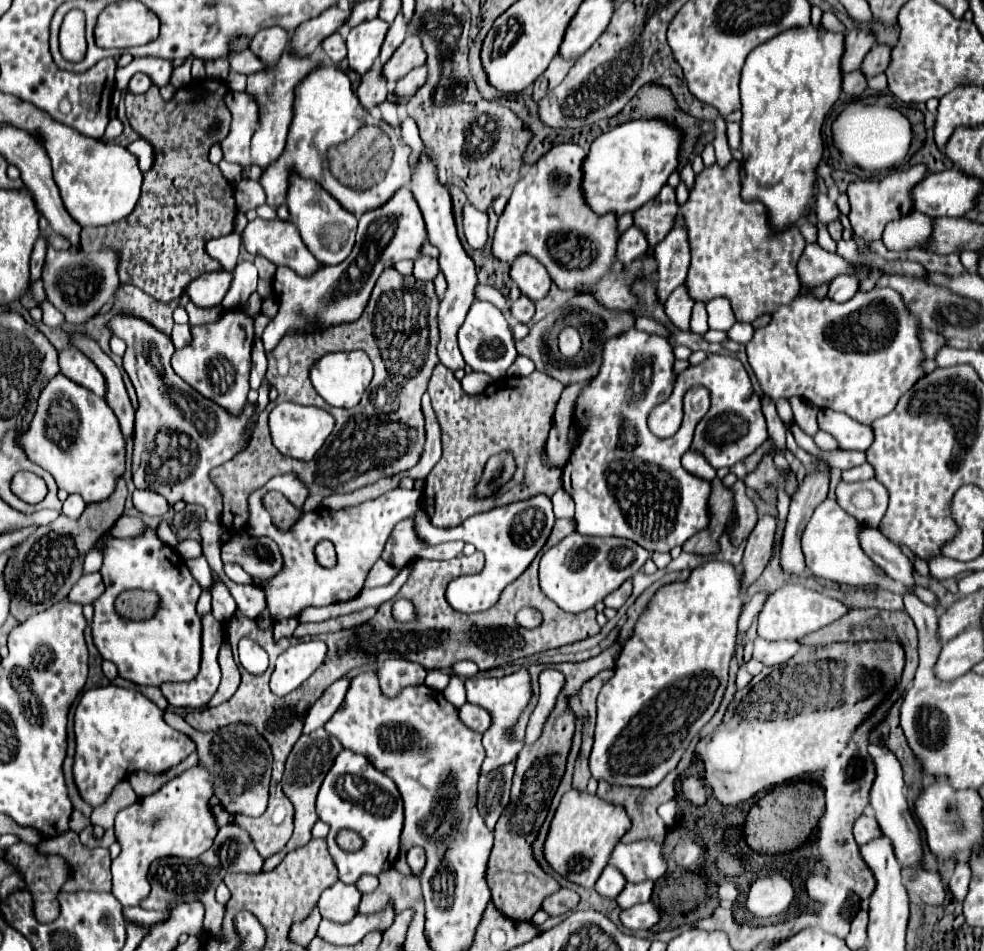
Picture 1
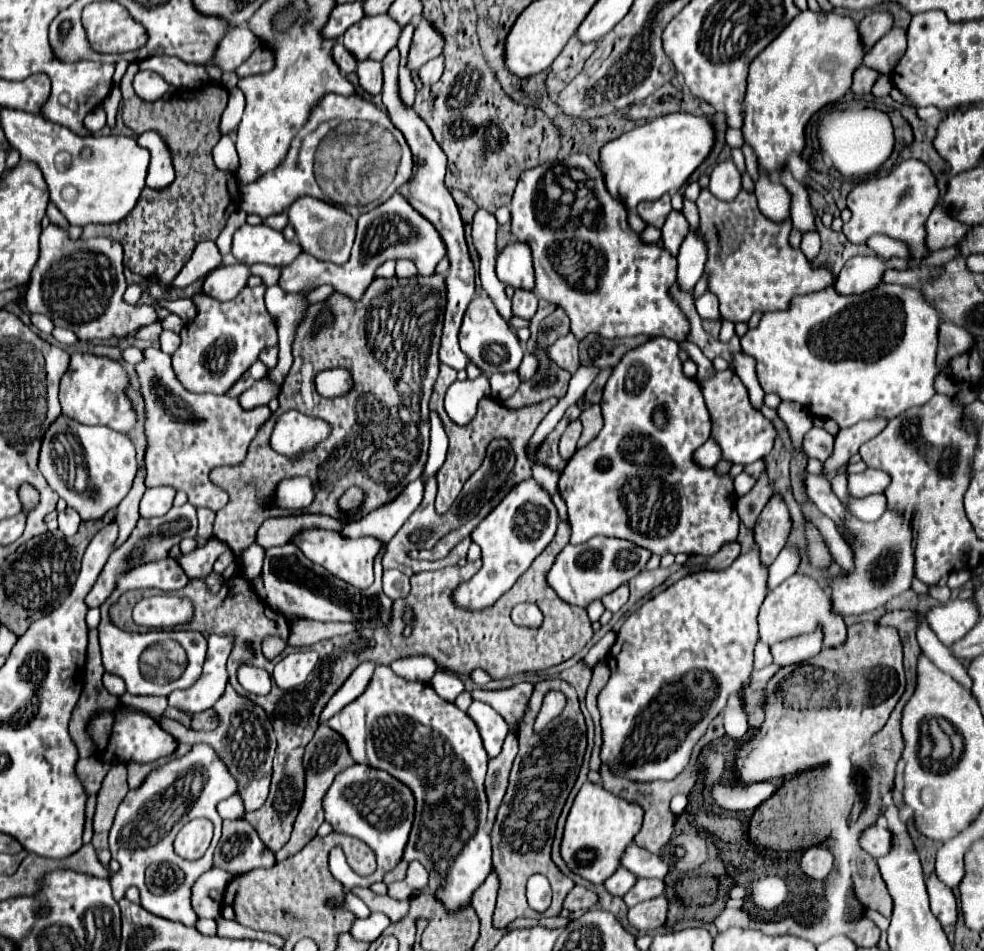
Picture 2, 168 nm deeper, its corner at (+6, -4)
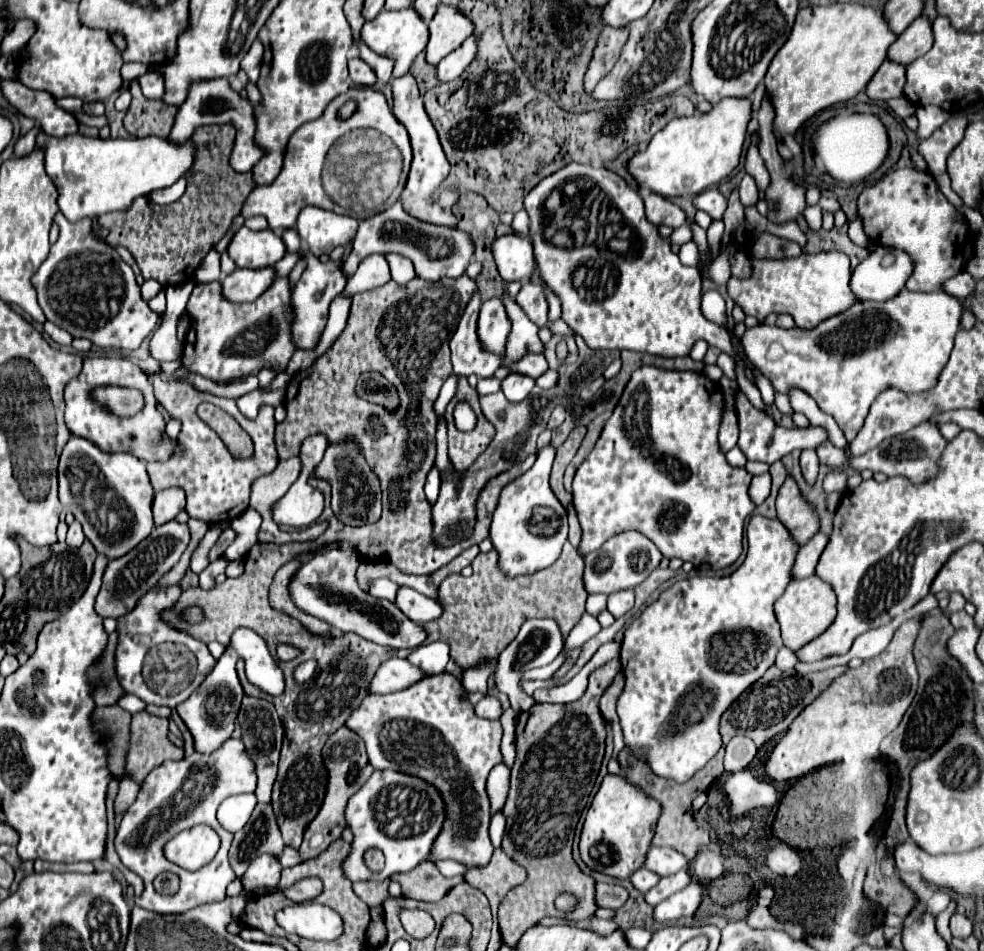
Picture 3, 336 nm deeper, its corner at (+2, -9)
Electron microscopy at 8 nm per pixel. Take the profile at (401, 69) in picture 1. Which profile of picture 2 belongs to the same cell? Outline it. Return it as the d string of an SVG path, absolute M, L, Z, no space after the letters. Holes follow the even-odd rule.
M421 19L421 23L415 27L411 51L409 51L409 69L417 71L423 63L427 63L433 57L439 57L443 53L445 39L443 35L433 27L431 21Z

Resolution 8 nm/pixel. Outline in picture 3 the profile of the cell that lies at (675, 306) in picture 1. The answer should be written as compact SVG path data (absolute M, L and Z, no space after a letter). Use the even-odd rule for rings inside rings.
M685 242L683 246L681 246L681 250L679 250L679 258L681 258L681 262L683 264L687 264L687 266L695 266L701 274L707 270L707 266L713 262L713 248L709 246L707 248L707 260L703 262L703 254L701 254L701 250L699 250L699 246L697 246L697 242Z

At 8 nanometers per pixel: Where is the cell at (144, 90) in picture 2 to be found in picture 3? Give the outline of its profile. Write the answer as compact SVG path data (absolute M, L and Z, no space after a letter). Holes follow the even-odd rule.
M151 70L151 72L143 74L143 76L139 76L139 84L141 84L141 90L143 90L143 96L145 96L145 98L151 98L151 100L163 98L165 78L163 78L161 72Z

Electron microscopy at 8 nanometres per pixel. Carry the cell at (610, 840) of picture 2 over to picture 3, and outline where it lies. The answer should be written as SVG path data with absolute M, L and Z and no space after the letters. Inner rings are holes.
M605 776L583 822L579 854L595 872L611 878L629 878L643 866L645 854L653 838L653 824L659 818L659 802L637 790L623 776Z

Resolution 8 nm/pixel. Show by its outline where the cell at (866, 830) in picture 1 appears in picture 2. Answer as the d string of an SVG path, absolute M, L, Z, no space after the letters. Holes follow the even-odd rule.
M881 817L877 821L877 825L873 825L871 829L865 829L865 833L863 833L863 837L861 837L859 843L875 859L887 855L891 851L891 845L893 845L893 835L887 829L887 819Z

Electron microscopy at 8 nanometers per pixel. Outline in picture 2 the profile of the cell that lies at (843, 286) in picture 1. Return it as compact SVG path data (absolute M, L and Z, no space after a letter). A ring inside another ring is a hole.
M857 255L851 257L841 273L837 275L835 289L837 293L843 295L855 295L855 293L865 293L867 289L873 289L875 285L881 283L883 273L887 269L909 269L911 263L907 259L891 257L883 259L879 255Z

